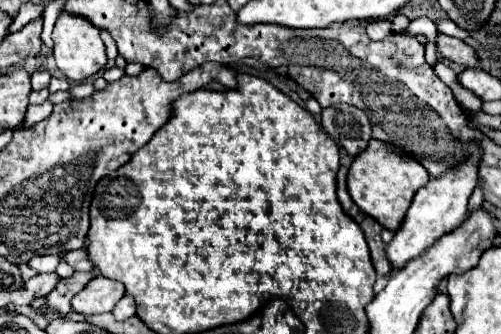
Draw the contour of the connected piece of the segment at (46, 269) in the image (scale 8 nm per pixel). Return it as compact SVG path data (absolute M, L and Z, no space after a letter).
M50 255L50 257L32 257L32 261L28 261L28 267L34 269L36 273L52 273L58 265L60 257Z

